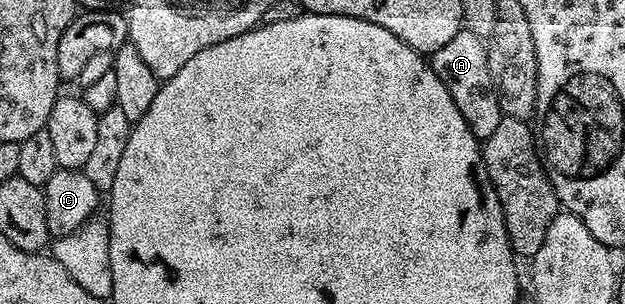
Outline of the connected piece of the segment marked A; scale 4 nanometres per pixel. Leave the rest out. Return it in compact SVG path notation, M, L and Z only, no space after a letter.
M464 27L459 30L445 47L441 47L429 57L431 69L445 83L449 95L453 95L453 103L457 103L457 111L469 123L469 131L480 143L493 135L497 123L504 117L499 100L493 89L493 79L489 79L489 63L487 62L487 42L484 38L473 35Z

